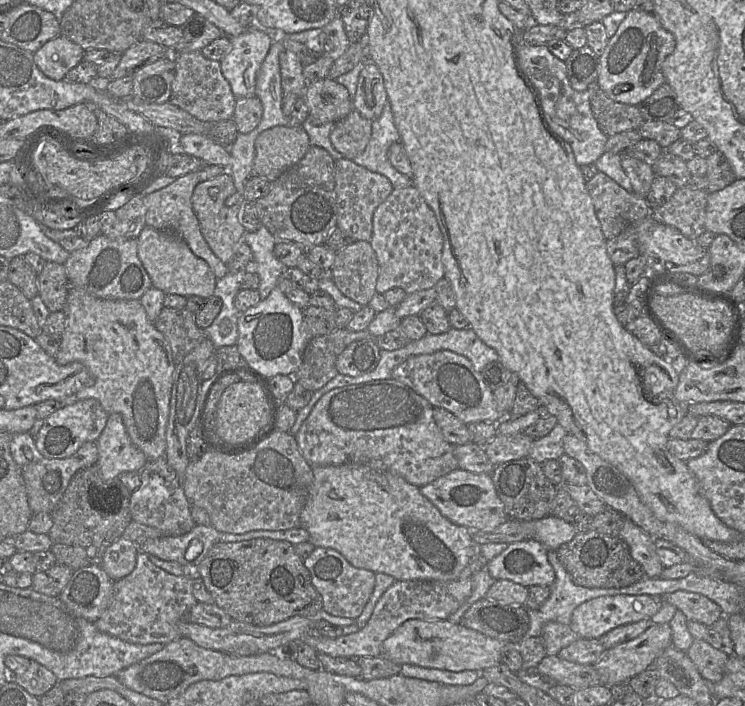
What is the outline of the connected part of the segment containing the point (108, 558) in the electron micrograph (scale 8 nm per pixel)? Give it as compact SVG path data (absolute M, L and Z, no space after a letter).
M120 537L106 549L100 565L113 581L119 580L134 570L138 552L134 542Z

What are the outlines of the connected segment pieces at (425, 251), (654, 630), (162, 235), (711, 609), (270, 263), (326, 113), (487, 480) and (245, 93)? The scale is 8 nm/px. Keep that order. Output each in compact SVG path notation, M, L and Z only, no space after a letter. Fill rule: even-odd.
M413 185L393 189L387 199L376 208L373 214L370 245L376 254L379 265L379 275L376 283L377 293L383 294L392 288L399 287L407 294L412 294L434 287L445 276L442 262L442 232L434 212Z
M669 623L652 624L636 638L606 649L594 667L600 676L601 686L612 687L615 684L627 683L630 678L646 671L653 661L669 646L672 645L672 630Z
M145 226L137 237L138 257L150 276L152 287L167 294L184 297L199 296L205 300L214 296L216 277L207 262L198 258L187 243L175 234Z
M676 591L661 598L663 602L668 602L681 611L688 621L707 627L724 617L719 605L700 594Z
M260 224L258 230L255 232L245 232L243 241L250 247L253 254L253 261L250 264L245 264L246 272L255 272L259 276L260 283L257 291L260 294L261 300L264 300L277 286L281 273L287 269L274 254L274 247L277 242L284 241L277 241L263 224Z
M334 79L308 83L304 99L309 108L308 118L316 126L338 122L354 110L347 88Z
M457 469L419 489L445 518L470 530L490 531L509 519L490 474Z
M247 29L229 38L232 49L220 61L222 74L236 99L256 97L256 74L272 46L272 36L258 29Z

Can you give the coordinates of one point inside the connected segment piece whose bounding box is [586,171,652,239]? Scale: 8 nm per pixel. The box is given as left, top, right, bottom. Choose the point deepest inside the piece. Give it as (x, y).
(616, 208)

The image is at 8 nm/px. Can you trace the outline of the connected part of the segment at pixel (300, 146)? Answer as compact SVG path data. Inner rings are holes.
M275 126L260 133L255 140L253 174L273 182L297 164L310 145L302 126Z

